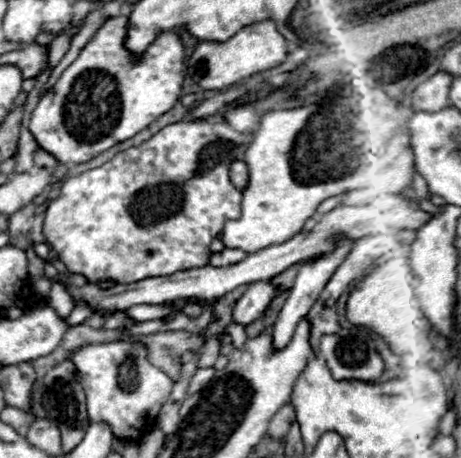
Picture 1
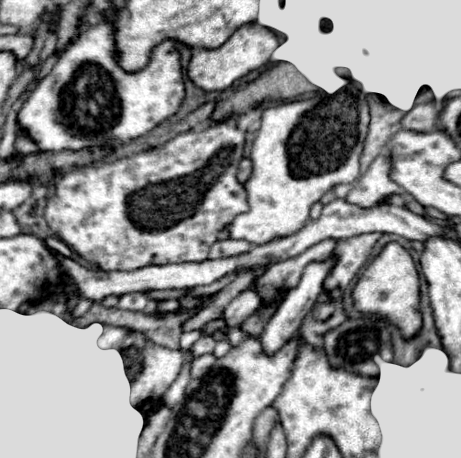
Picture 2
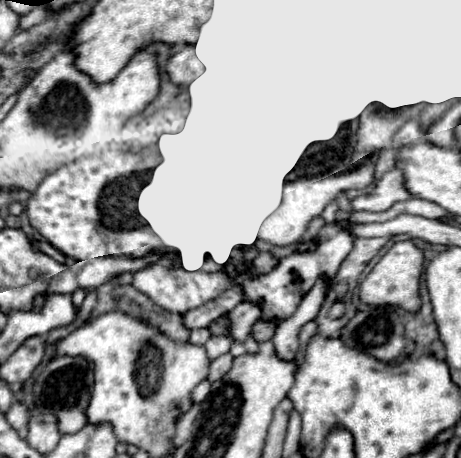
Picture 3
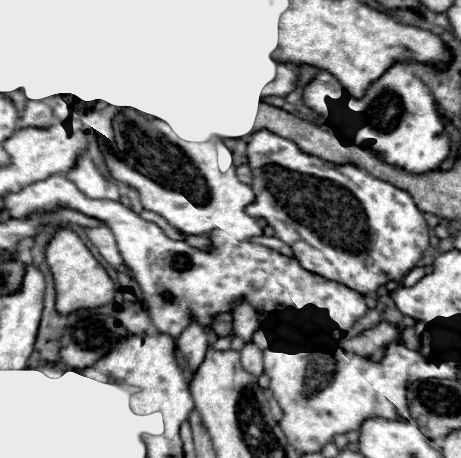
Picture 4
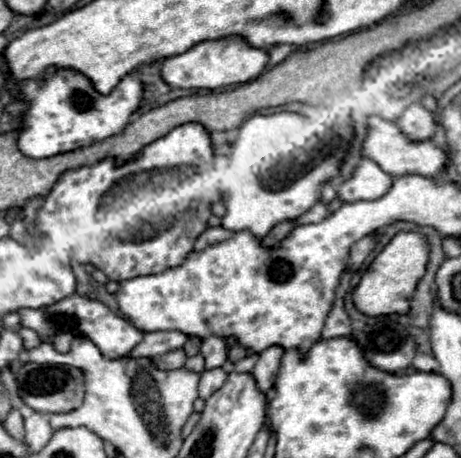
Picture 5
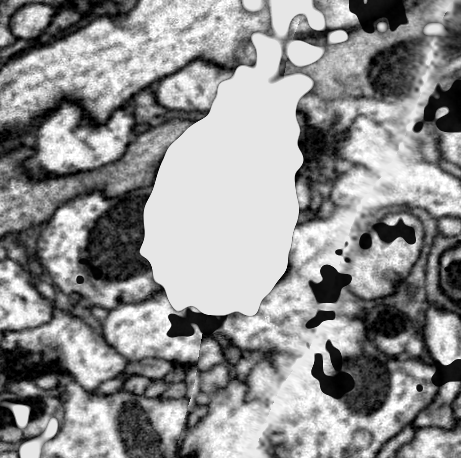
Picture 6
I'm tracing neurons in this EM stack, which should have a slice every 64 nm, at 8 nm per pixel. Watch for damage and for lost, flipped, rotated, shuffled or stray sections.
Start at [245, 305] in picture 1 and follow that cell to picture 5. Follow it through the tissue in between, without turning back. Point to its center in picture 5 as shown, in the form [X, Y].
[213, 350]

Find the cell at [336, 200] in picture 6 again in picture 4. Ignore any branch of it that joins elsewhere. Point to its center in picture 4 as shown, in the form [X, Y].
[88, 179]

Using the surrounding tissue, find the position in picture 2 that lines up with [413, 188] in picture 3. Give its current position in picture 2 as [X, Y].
[388, 179]

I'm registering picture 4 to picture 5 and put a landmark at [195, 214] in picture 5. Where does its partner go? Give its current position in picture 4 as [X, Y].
[290, 226]

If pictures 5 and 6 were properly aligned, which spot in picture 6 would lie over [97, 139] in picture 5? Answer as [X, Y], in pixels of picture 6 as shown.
[97, 162]

